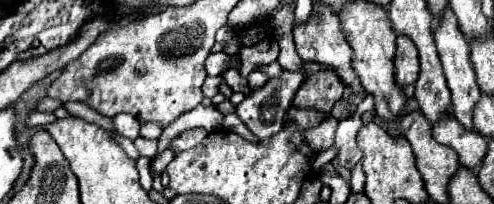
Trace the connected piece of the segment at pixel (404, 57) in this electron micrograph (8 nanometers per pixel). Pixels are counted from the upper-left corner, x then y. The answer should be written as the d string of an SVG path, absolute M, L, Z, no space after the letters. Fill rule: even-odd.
M396 38L396 56L394 56L394 76L398 86L408 86L418 80L418 50L410 38Z

